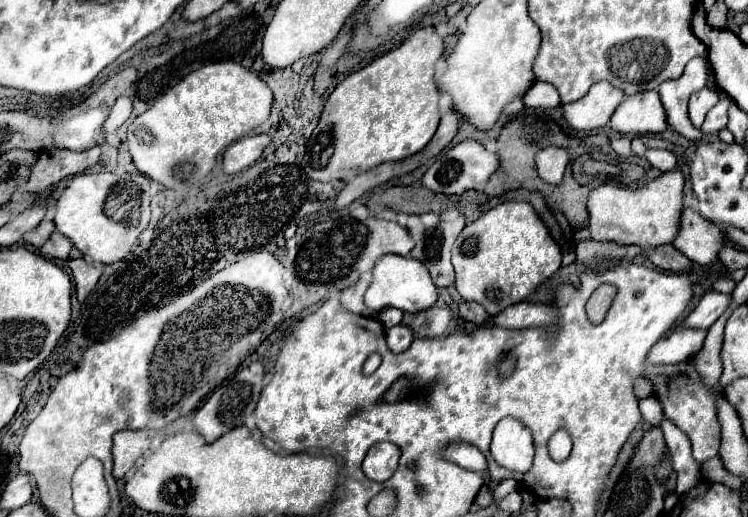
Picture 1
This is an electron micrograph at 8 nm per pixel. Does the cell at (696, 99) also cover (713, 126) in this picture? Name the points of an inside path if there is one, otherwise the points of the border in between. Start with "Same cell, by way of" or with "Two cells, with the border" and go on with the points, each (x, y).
Two cells, with the border (701, 128), (702, 124), (704, 123), (706, 114), (721, 100), (722, 94)

